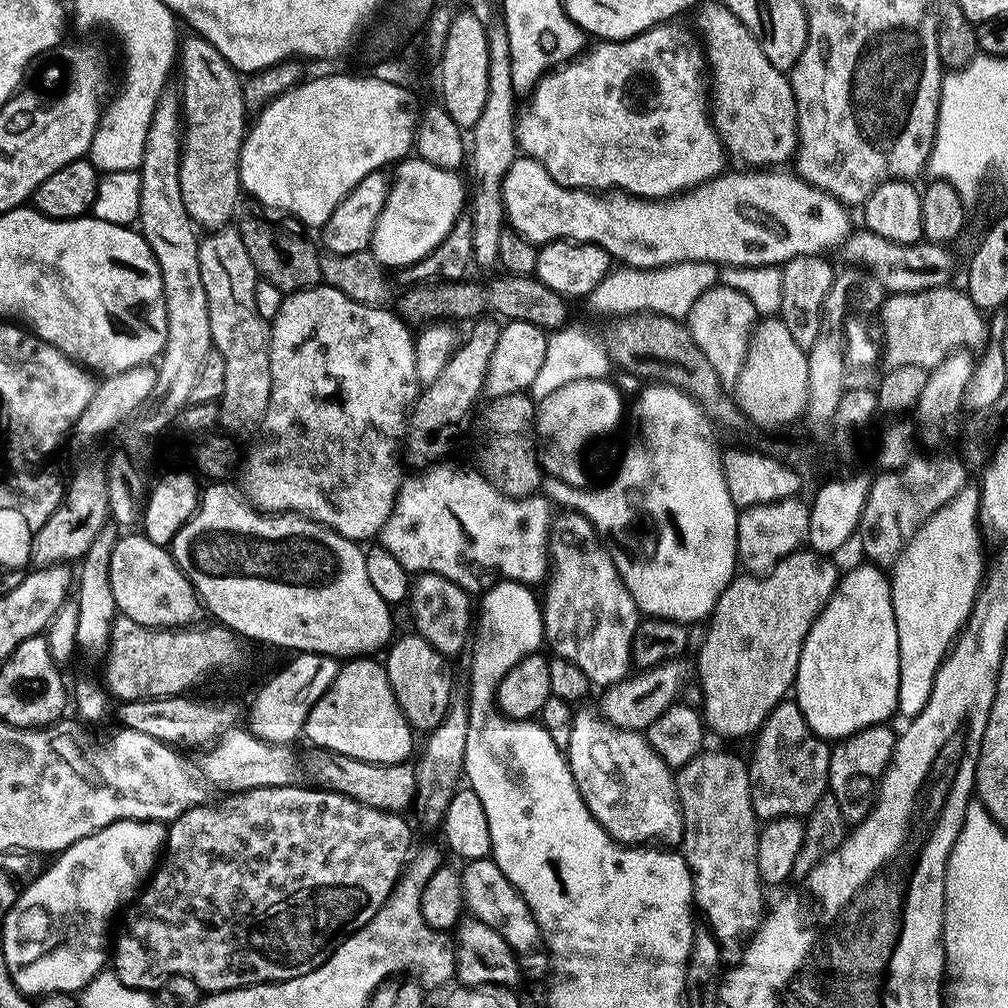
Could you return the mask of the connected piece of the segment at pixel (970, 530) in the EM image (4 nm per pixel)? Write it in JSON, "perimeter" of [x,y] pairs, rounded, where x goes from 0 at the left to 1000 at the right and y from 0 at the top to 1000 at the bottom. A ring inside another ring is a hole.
{"perimeter":[[[961,482],[954,485],[901,535],[901,540],[893,547],[889,559],[884,561],[885,600],[887,617],[891,621],[891,649],[893,650],[893,676],[889,700],[892,709],[897,709],[897,712],[911,709],[919,700],[929,666],[933,664],[933,659],[940,650],[940,644],[948,638],[948,632],[952,630],[960,610],[964,608],[968,591],[976,577],[978,552],[976,556],[976,548],[972,545],[974,524],[970,519],[971,511],[971,483]]]}

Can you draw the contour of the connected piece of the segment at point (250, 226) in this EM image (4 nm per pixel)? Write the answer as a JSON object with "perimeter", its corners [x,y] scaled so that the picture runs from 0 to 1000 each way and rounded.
{"perimeter":[[[242,218],[236,222],[236,229],[248,252],[248,260],[252,260],[257,277],[272,280],[272,284],[276,284],[276,288],[283,292],[299,290],[302,286],[313,286],[318,281],[318,251],[313,250],[313,244],[304,235],[297,234],[278,222],[265,222],[262,218]]]}

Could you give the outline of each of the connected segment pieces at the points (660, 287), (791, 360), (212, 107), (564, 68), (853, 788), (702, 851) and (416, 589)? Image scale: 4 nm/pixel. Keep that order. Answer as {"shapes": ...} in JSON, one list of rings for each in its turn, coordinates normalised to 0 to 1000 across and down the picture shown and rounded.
{"shapes":[[[[683,258],[657,266],[625,266],[613,264],[599,274],[583,295],[589,309],[610,315],[627,310],[649,310],[661,314],[680,316],[688,300],[713,277],[711,263]]],[[[773,313],[751,316],[742,336],[728,392],[737,409],[757,426],[781,426],[781,421],[788,420],[797,409],[803,408],[802,350],[788,339],[784,327],[780,327],[780,319],[776,319]]],[[[193,34],[188,35],[188,38],[184,38],[180,41],[177,48],[177,71],[179,67],[179,87],[177,86],[177,97],[180,101],[180,145],[179,145],[179,159],[178,159],[178,184],[181,189],[181,200],[185,205],[185,210],[189,215],[192,222],[203,229],[213,229],[216,226],[223,225],[229,218],[227,218],[232,210],[232,206],[236,200],[237,194],[240,194],[240,188],[238,186],[238,153],[239,145],[242,142],[242,136],[245,134],[246,128],[246,108],[243,105],[241,80],[233,67],[227,65],[222,58],[216,53],[212,45],[204,42],[198,36]]],[[[660,22],[658,24],[651,24],[647,28],[643,28],[638,34],[636,34],[636,36],[626,36],[624,40],[595,40],[594,42],[591,42],[591,45],[589,45],[588,48],[586,45],[582,50],[576,52],[570,60],[565,60],[562,63],[555,64],[541,71],[540,74],[536,76],[535,81],[532,82],[532,86],[527,88],[526,96],[528,95],[528,100],[525,101],[524,107],[517,106],[512,116],[511,133],[513,148],[515,148],[519,154],[525,155],[527,159],[535,161],[542,169],[542,173],[546,173],[546,177],[550,177],[550,181],[554,181],[563,187],[577,187],[580,188],[614,188],[623,191],[624,194],[633,194],[640,198],[657,198],[660,196],[666,196],[676,190],[681,190],[685,187],[691,187],[693,183],[698,183],[702,179],[709,179],[711,175],[719,170],[720,164],[718,164],[718,155],[720,156],[720,148],[718,142],[714,139],[714,135],[710,132],[709,127],[707,127],[704,122],[704,101],[700,94],[700,73],[698,70],[700,62],[696,57],[695,51],[693,49],[691,49],[691,51],[689,50],[689,46],[691,48],[692,44],[688,39],[688,36],[688,40],[688,41],[687,41],[686,34],[675,29],[674,26],[671,25],[671,22]]],[[[880,717],[868,718],[824,739],[821,780],[824,790],[831,792],[835,812],[842,819],[855,816],[869,798],[873,775],[877,773],[885,745],[889,742],[890,727],[881,721]]],[[[703,744],[695,745],[693,750],[688,751],[685,756],[681,756],[679,762],[673,766],[673,789],[675,791],[675,806],[679,810],[679,832],[677,834],[677,848],[679,854],[683,857],[683,862],[687,868],[687,892],[689,900],[699,909],[701,920],[706,922],[710,932],[715,935],[721,933],[734,933],[745,930],[747,926],[754,920],[759,908],[760,900],[758,901],[758,884],[760,878],[754,872],[754,864],[752,863],[752,814],[748,804],[746,803],[746,793],[744,792],[744,772],[742,771],[742,760],[739,751],[725,750],[722,746],[702,746]]],[[[418,567],[407,579],[407,600],[409,599],[409,619],[412,630],[418,631],[436,651],[447,653],[461,646],[466,635],[466,624],[470,619],[470,599],[465,588],[458,581],[438,573],[438,569]]]]}

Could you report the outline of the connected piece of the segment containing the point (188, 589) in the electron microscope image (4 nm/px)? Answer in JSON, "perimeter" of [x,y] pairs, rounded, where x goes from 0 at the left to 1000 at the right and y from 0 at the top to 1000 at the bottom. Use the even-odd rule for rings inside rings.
{"perimeter":[[[142,530],[120,531],[109,554],[108,567],[118,610],[133,613],[133,617],[146,623],[181,623],[197,616],[198,592],[164,541],[149,538]]]}

